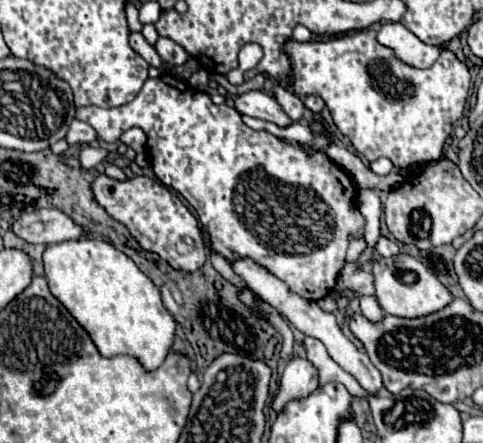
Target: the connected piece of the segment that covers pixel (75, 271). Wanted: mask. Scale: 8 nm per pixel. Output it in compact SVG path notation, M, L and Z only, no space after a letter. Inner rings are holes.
M76 239L48 245L42 263L50 293L90 333L104 357L132 355L148 371L162 365L172 351L176 321L162 305L158 287L128 255L102 239Z

